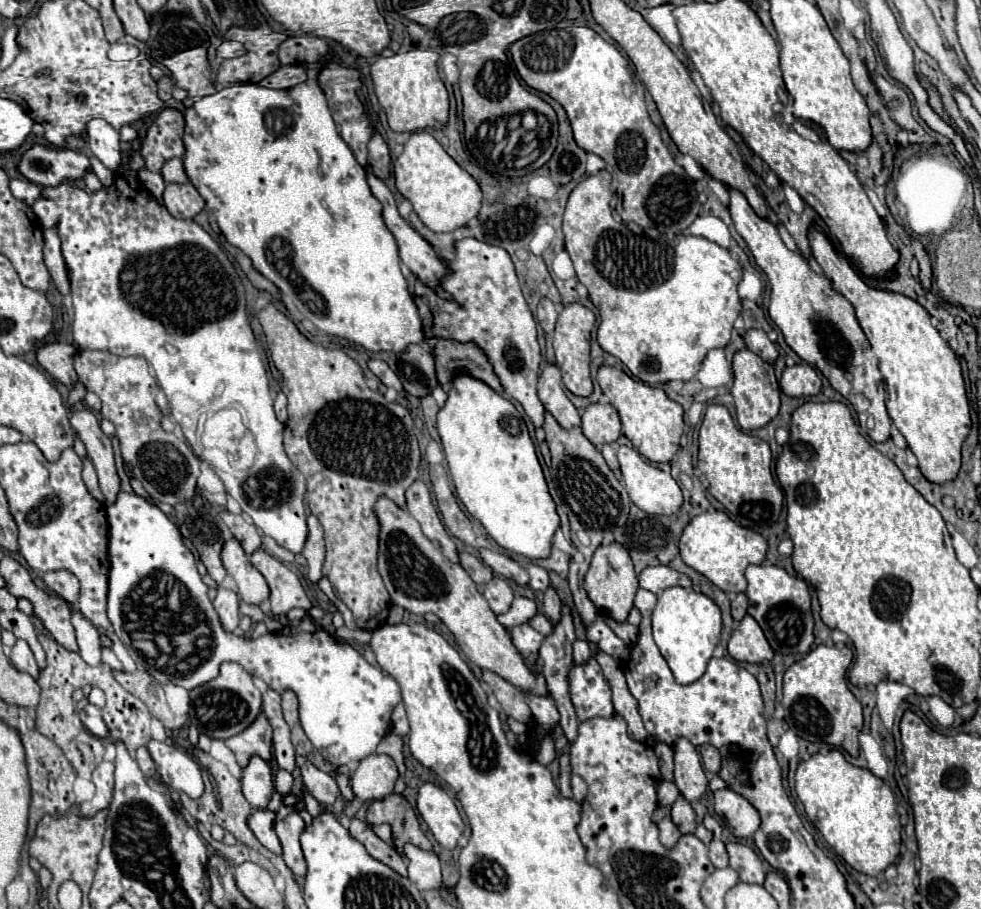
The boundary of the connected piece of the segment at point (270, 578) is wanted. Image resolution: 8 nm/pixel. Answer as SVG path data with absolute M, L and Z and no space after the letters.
M257 549L249 557L249 561L261 571L261 575L269 583L269 589L271 589L269 601L271 601L271 609L275 617L287 615L287 611L293 607L301 607L305 611L313 607L309 597L305 595L305 589L299 577L287 565L283 565L281 561L277 561L263 549Z

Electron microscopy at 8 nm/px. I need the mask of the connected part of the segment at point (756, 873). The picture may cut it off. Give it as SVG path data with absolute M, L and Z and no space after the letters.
M727 843L727 853L729 853L729 865L739 873L739 879L743 883L763 885L765 881L763 863L753 849L749 849L743 843Z

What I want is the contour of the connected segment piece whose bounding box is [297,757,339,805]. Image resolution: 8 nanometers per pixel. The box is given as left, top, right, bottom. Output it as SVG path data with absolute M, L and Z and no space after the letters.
M297 757L297 765L303 773L303 781L305 781L305 787L309 789L309 793L323 805L333 805L335 797L339 795L339 787L335 783L335 779L317 769L309 759L303 759L303 757Z

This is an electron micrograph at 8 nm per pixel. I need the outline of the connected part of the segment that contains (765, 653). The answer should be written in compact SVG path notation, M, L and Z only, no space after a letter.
M745 615L739 627L733 631L729 639L729 655L735 661L745 663L763 663L765 659L767 661L773 659L773 649L751 615Z

